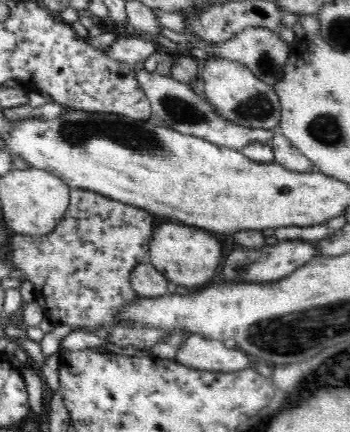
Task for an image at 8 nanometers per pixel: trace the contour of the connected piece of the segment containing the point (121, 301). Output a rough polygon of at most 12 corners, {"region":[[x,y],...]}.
{"region":[[70,190],[64,219],[12,236],[50,322],[110,326],[155,218]]}

